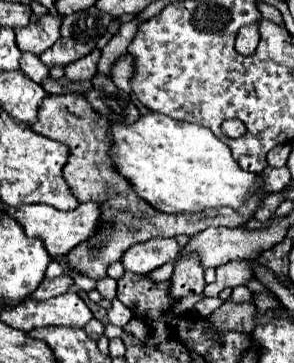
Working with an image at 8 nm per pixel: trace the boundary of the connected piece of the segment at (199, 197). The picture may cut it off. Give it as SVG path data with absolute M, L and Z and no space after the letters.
M160 113L142 115L136 123L110 125L114 139L114 167L128 177L134 191L164 213L200 213L204 209L232 207L252 217L266 199L262 173L240 169L224 145L208 127L184 123Z

